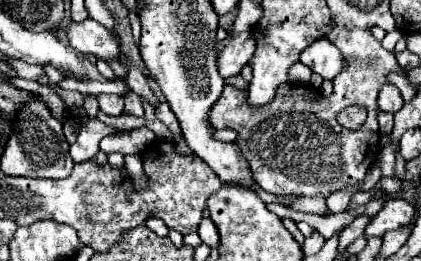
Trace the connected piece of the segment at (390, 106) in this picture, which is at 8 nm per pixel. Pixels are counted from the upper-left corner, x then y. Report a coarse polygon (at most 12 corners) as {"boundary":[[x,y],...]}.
{"boundary":[[383,84],[377,102],[379,110],[395,114],[403,108],[395,84]]}

